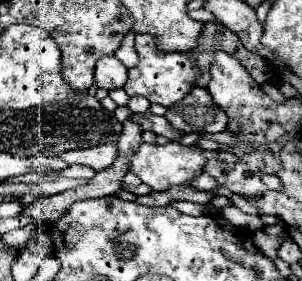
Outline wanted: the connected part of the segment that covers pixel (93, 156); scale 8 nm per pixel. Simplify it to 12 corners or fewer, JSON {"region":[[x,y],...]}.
{"region":[[114,143],[66,151],[66,163],[102,171],[116,159]]}

